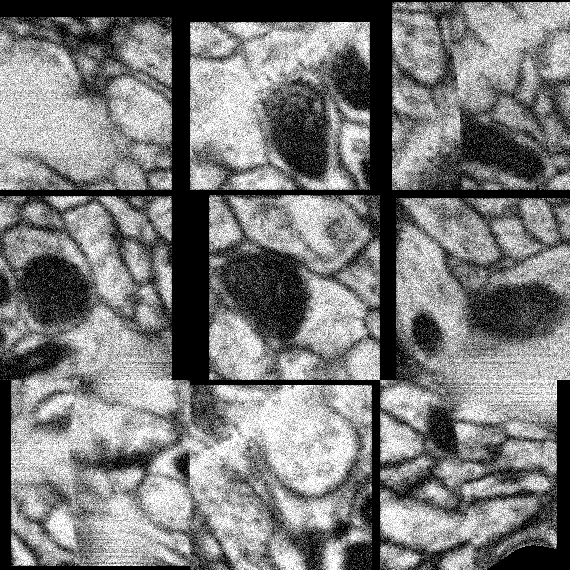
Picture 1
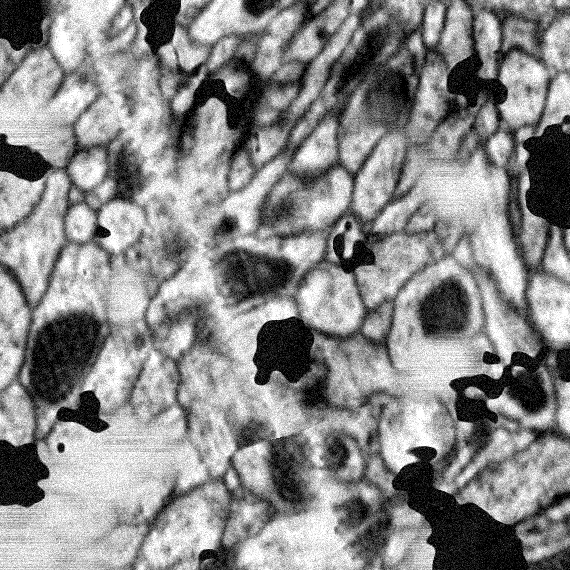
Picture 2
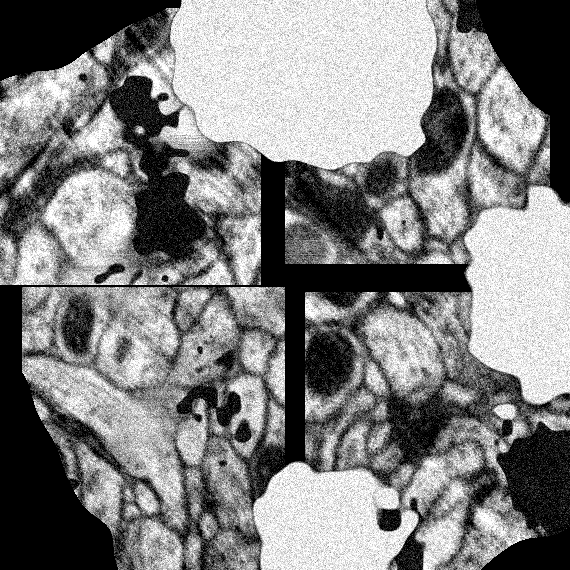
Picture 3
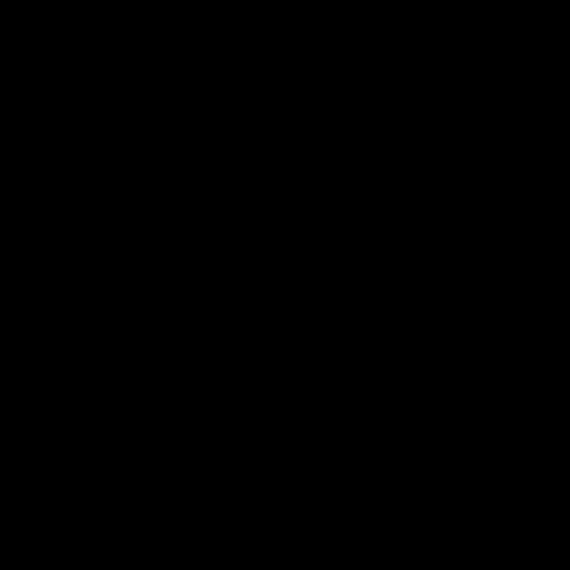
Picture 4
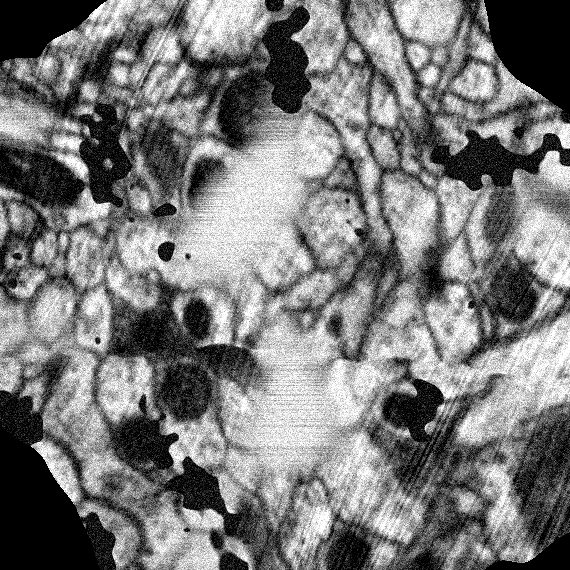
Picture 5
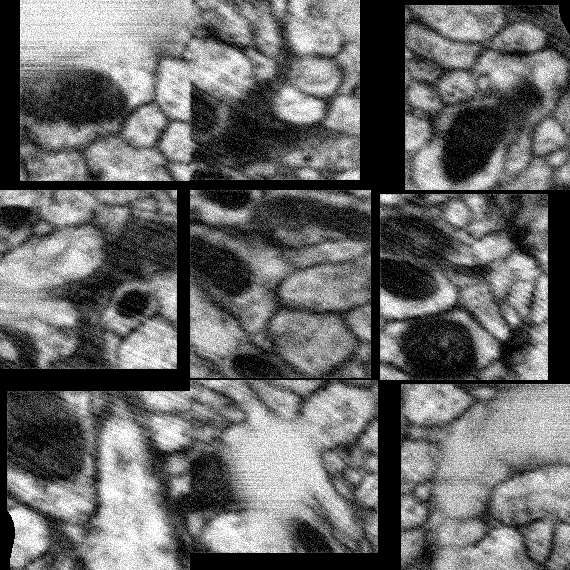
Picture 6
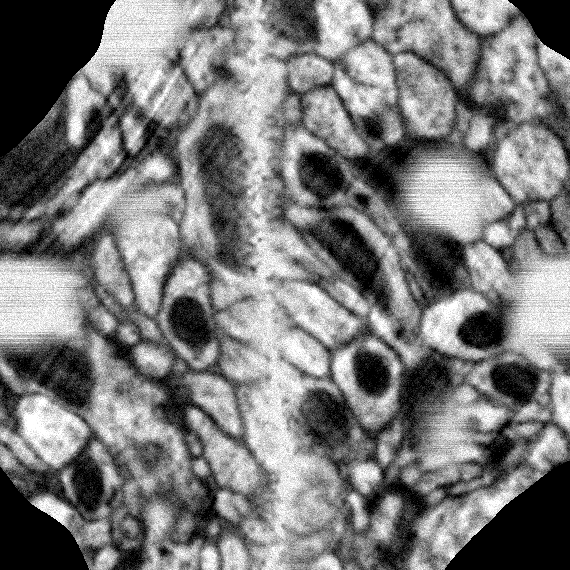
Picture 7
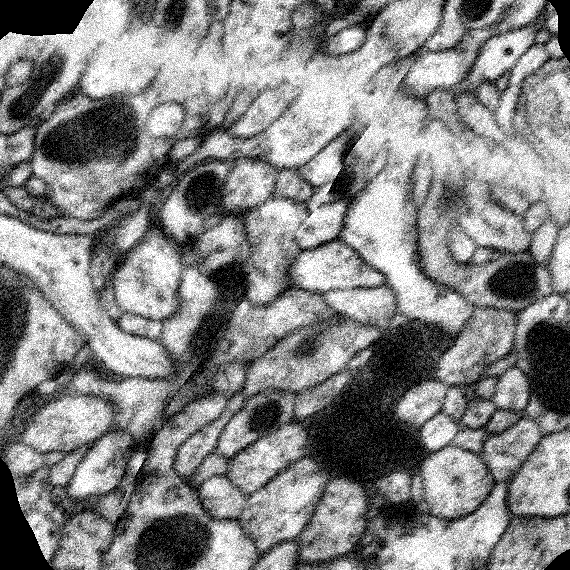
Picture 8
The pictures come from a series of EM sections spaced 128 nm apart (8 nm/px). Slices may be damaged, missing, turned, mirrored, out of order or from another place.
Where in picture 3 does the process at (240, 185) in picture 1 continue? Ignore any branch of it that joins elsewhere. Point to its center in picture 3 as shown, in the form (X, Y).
(258, 298)

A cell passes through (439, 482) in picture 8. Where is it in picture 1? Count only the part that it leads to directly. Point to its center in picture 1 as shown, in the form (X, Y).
(415, 45)

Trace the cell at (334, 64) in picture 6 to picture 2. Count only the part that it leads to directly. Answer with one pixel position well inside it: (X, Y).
(81, 221)

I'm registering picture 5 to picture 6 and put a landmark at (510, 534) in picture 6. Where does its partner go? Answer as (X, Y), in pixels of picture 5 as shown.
(396, 10)

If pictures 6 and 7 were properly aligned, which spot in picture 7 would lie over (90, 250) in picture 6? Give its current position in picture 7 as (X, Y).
(191, 125)

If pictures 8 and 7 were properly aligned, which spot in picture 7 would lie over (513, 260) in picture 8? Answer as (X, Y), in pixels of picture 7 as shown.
(508, 397)

